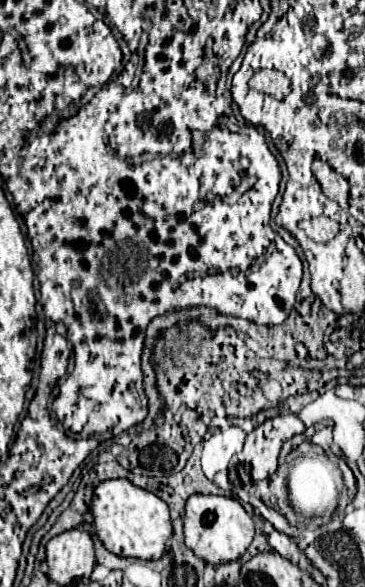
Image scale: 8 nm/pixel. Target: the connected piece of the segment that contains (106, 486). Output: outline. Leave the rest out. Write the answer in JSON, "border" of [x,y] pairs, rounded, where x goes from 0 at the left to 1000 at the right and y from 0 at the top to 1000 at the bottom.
{"border":[[[321,814],[277,821],[255,838],[249,872],[260,879],[260,910],[299,940],[386,954],[436,954],[458,940],[458,923],[474,910],[458,859],[425,842],[364,828],[353,818]]]}

